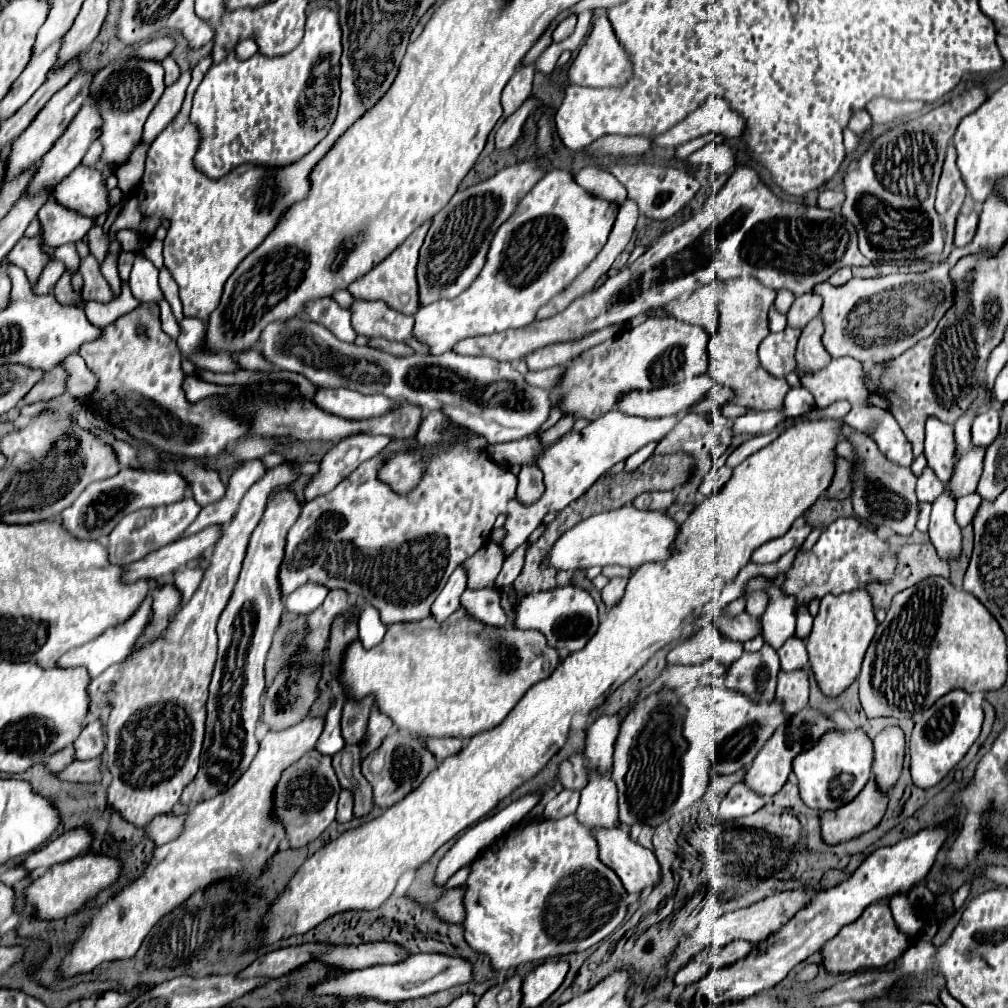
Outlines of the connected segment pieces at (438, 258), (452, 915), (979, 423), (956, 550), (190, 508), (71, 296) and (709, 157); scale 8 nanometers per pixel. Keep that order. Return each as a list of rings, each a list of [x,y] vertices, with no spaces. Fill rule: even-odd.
[[[524,160],[516,166],[500,170],[496,176],[484,182],[478,182],[466,190],[458,190],[452,196],[452,200],[432,218],[432,226],[420,248],[416,266],[420,306],[428,306],[442,298],[456,298],[474,282],[486,262],[486,252],[496,228],[510,218],[518,206],[518,200],[522,200],[542,176],[544,172],[536,170],[532,160]]]
[[[460,886],[460,888],[454,888],[454,890],[444,892],[430,908],[438,916],[438,920],[452,922],[452,924],[462,924],[464,922],[462,898],[464,898],[464,888]]]
[[[988,408],[976,416],[972,422],[972,446],[988,448],[992,440],[996,440],[1000,428],[1000,416],[994,408]]]
[[[942,492],[932,504],[928,528],[928,536],[932,546],[936,548],[936,554],[940,556],[940,560],[946,562],[958,560],[962,554],[962,534],[954,520],[954,508],[956,500],[948,492]]]
[[[186,496],[184,500],[178,500],[176,504],[130,512],[128,516],[124,516],[124,520],[120,520],[120,524],[116,524],[116,528],[108,536],[108,560],[110,560],[110,564],[128,566],[128,564],[144,558],[148,552],[154,552],[156,548],[170,544],[194,522],[198,512],[200,512],[200,506],[192,500],[192,496]]]
[[[66,272],[60,280],[58,280],[58,284],[56,284],[56,288],[54,288],[54,296],[56,296],[56,300],[58,302],[62,302],[62,304],[76,304],[76,300],[80,300],[80,292],[74,292],[72,290],[72,286],[70,286],[70,272]]]
[[[710,142],[700,148],[698,152],[694,152],[688,162],[693,165],[716,165],[717,174],[721,175],[728,173],[735,164],[735,150],[727,144],[714,144]]]

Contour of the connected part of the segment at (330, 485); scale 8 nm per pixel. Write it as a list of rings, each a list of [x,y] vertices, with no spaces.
[[[350,436],[344,442],[340,440],[322,460],[318,476],[312,478],[312,482],[306,488],[306,500],[312,500],[318,494],[326,494],[340,484],[346,476],[350,476],[364,460],[376,456],[390,438],[386,436]]]

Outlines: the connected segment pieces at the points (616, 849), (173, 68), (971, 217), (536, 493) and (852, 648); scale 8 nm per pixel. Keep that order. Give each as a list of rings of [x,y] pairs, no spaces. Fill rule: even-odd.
[[[616,828],[616,830],[594,830],[600,848],[600,860],[612,868],[624,888],[628,892],[640,894],[646,888],[654,888],[660,882],[660,864],[656,856],[630,840],[630,836]]]
[[[168,56],[166,60],[164,60],[164,70],[166,70],[166,86],[170,86],[170,84],[174,84],[176,80],[178,80],[178,76],[180,76],[180,68],[178,68],[178,64]]]
[[[960,214],[956,220],[956,234],[954,234],[954,246],[966,246],[968,240],[974,238],[976,234],[976,224],[978,224],[978,214]]]
[[[524,464],[520,474],[518,474],[518,500],[524,504],[536,502],[542,492],[544,492],[544,482],[542,482],[542,472],[536,468],[536,464]]]
[[[854,590],[850,594],[828,594],[820,602],[820,612],[814,618],[812,634],[806,640],[812,674],[824,696],[840,696],[860,674],[860,664],[866,648],[876,632],[876,618],[872,600],[866,590]]]

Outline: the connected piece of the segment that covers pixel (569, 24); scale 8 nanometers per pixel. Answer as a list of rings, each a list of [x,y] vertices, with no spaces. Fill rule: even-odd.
[[[570,16],[564,22],[560,22],[560,26],[554,30],[554,40],[568,38],[574,32],[574,26],[576,26],[576,16]]]

